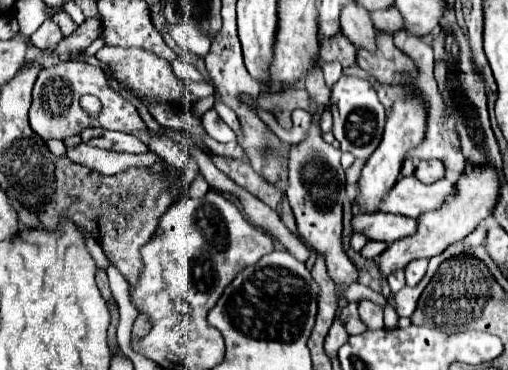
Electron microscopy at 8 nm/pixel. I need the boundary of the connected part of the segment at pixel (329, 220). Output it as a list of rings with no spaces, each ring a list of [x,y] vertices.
[[[313,119],[309,137],[289,151],[289,181],[285,197],[297,219],[297,235],[305,245],[325,257],[331,279],[339,291],[339,303],[347,303],[343,297],[343,287],[357,281],[357,269],[349,261],[343,243],[343,201],[345,201],[345,171],[339,163],[341,151],[333,149],[321,139],[319,121]]]

